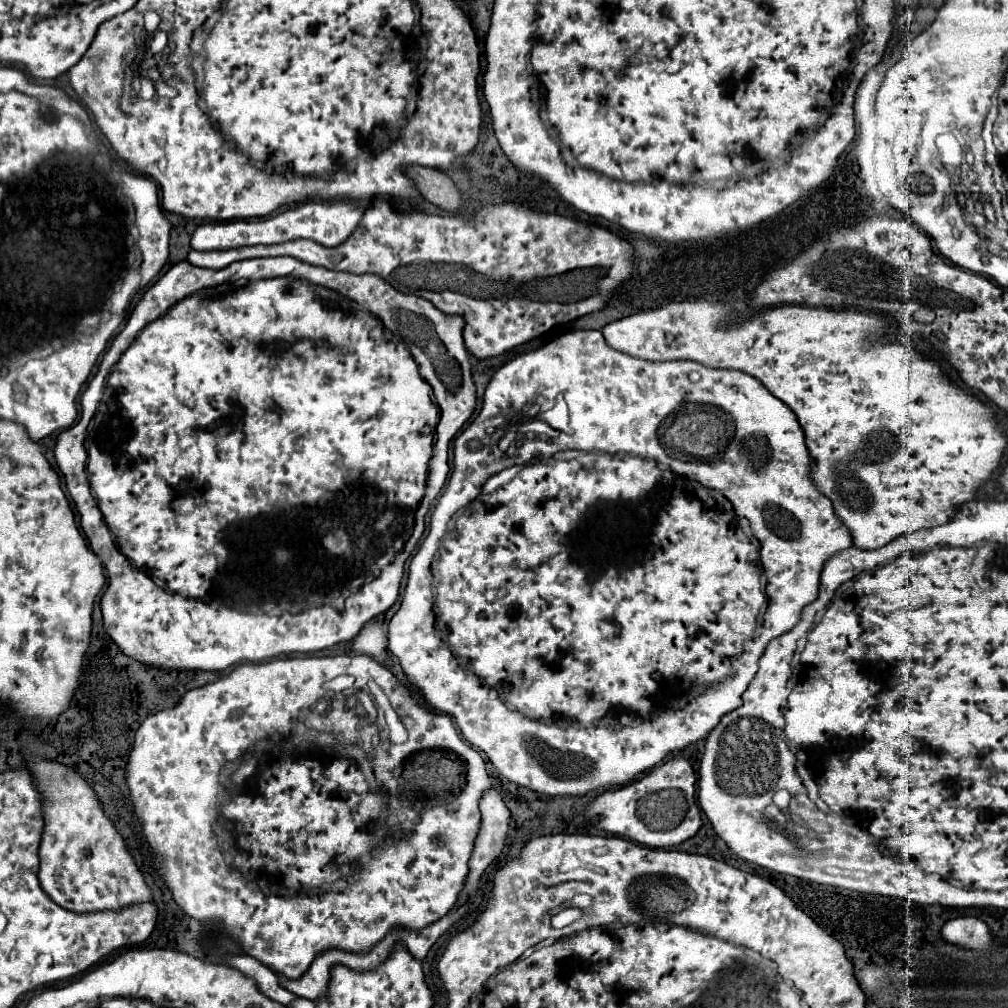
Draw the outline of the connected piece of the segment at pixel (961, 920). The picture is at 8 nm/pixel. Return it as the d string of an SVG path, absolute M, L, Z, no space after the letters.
M957 917L943 925L941 935L945 941L967 949L989 949L991 935L983 921L977 917Z

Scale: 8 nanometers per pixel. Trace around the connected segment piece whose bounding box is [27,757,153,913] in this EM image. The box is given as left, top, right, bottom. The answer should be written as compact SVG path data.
M29 757L27 761L37 789L45 801L45 831L39 847L39 883L53 903L67 911L119 911L131 905L151 903L153 893L115 831L95 791L73 769L55 761Z

